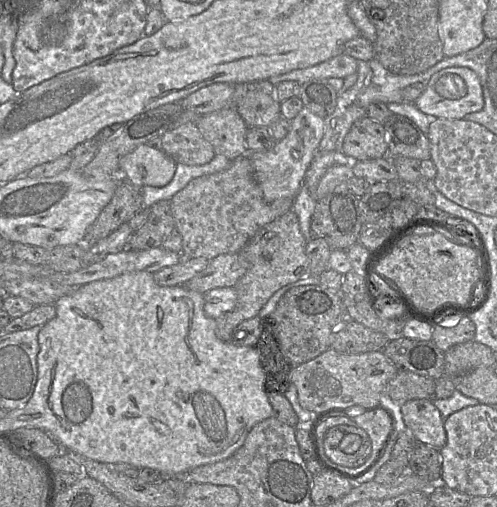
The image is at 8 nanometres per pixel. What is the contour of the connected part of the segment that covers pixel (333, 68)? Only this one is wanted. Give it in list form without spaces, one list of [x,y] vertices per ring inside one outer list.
[[[340,54],[314,66],[270,77],[268,81],[274,85],[283,81],[296,81],[301,85],[312,79],[344,79],[357,72],[357,62],[358,60],[354,57]]]

